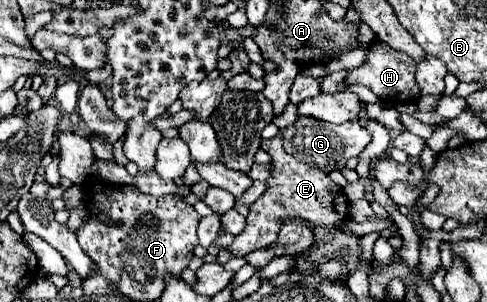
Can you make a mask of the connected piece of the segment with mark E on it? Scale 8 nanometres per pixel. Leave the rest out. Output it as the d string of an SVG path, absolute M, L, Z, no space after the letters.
M278 136L264 140L262 148L272 156L272 176L266 180L266 192L250 206L250 214L246 218L246 228L242 234L236 236L236 240L228 246L232 256L244 256L252 250L270 246L280 230L280 218L294 216L306 220L314 234L316 244L310 248L310 256L304 258L298 266L300 272L318 272L332 280L346 280L348 274L358 264L358 238L346 232L338 232L338 224L348 220L348 202L346 196L340 194L342 188L336 186L326 172L310 168L308 164L298 162L294 156L286 154L282 148L282 140Z

